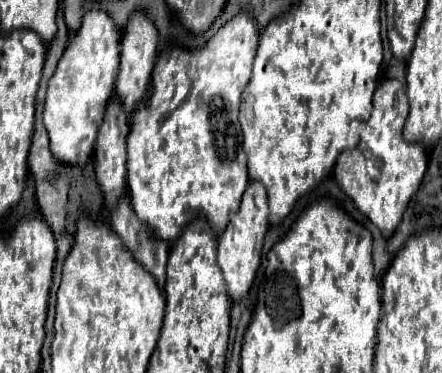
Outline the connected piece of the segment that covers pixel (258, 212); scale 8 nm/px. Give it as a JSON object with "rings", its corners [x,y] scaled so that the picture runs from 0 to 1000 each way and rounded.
{"rings":[[[566,480],[559,512],[550,517],[550,534],[545,534],[545,555],[541,555],[536,576],[523,582],[523,592],[518,592],[514,614],[500,625],[495,657],[491,657],[491,700],[509,737],[514,786],[527,807],[541,807],[559,791],[559,780],[577,748],[577,732],[586,721],[586,705],[590,705],[590,668],[595,668],[600,625],[604,625],[609,603],[622,601],[629,598],[609,592],[609,534],[600,523],[595,491]]]}

